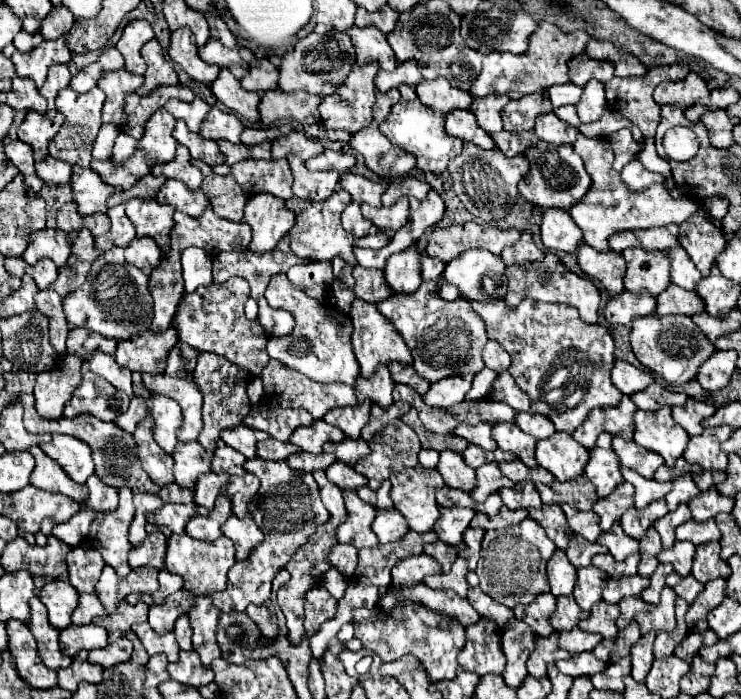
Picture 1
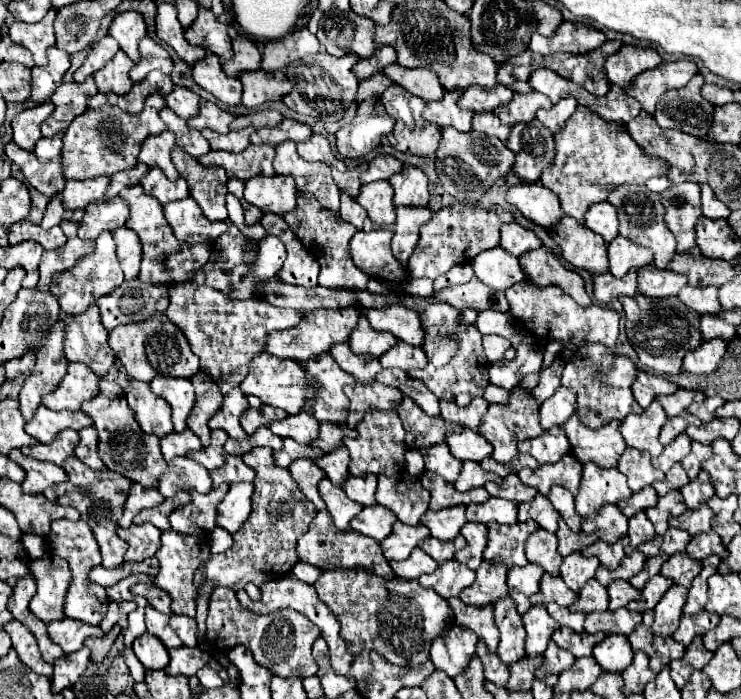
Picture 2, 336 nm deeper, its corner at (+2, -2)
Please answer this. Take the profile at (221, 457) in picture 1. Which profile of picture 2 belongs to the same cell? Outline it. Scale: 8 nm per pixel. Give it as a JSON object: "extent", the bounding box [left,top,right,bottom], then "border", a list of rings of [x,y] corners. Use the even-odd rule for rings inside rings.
{"extent":[188,430,228,472],"border":[[[212,430],[210,446],[206,450],[200,450],[200,452],[190,452],[188,458],[206,466],[208,472],[214,472],[226,464],[226,452],[224,452],[226,440],[228,440],[228,434],[224,430]]]}

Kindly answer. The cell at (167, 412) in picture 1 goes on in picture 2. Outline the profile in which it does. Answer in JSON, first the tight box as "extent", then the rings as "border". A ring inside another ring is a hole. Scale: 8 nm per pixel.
{"extent":[104,360,172,438],"border":[[[116,360],[112,372],[108,372],[108,376],[104,378],[110,378],[110,380],[118,380],[122,384],[122,390],[126,394],[126,400],[128,400],[128,406],[134,410],[136,414],[136,420],[140,424],[140,428],[146,432],[146,434],[154,434],[158,438],[166,438],[170,432],[172,432],[172,420],[170,420],[170,408],[168,408],[168,402],[166,400],[160,400],[160,396],[156,396],[148,384],[140,384],[136,380],[128,380],[128,376],[124,374],[124,368],[120,368],[120,362]]]}

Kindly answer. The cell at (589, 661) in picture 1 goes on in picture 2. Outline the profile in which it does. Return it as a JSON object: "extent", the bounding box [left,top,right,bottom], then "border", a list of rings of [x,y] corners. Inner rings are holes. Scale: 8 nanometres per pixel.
{"extent":[552,628,604,658],"border":[[[560,628],[554,632],[552,640],[562,648],[562,650],[568,650],[574,654],[574,658],[586,658],[586,656],[592,656],[592,648],[604,640],[604,632],[598,632],[598,634],[578,634],[578,632],[572,632],[570,628]]]}

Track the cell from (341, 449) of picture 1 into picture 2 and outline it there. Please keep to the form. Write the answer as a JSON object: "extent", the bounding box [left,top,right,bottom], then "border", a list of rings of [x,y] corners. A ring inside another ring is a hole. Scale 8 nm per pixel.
{"extent":[312,424,346,452],"border":[[[320,424],[320,436],[312,442],[316,448],[320,448],[322,452],[334,452],[344,444],[344,436],[346,430],[344,426],[336,426],[336,424]]]}

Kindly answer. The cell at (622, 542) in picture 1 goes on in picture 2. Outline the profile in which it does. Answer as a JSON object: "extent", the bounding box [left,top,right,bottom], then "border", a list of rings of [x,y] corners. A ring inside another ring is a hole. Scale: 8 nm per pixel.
{"extent":[582,506,628,544],"border":[[[604,506],[600,508],[600,516],[596,520],[584,520],[582,524],[584,534],[598,534],[598,538],[606,544],[616,544],[620,538],[628,536],[628,518],[620,512],[618,506]]]}

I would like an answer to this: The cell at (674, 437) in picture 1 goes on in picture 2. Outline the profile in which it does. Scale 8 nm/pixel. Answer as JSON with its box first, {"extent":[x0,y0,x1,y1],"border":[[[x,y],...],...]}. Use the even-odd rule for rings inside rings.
{"extent":[660,412,700,446],"border":[[[684,412],[684,414],[680,414],[680,416],[676,416],[676,418],[668,418],[666,420],[666,424],[662,426],[662,432],[660,432],[660,442],[662,442],[662,446],[668,446],[678,434],[682,434],[684,430],[686,430],[686,426],[690,426],[690,424],[700,424],[700,420],[696,418],[696,416],[692,416],[690,412]]]}

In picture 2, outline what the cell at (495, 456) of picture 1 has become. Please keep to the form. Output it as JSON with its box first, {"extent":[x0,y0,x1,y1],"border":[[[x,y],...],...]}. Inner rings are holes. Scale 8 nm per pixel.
{"extent":[446,428,492,462],"border":[[[464,428],[460,434],[448,434],[446,440],[452,456],[456,456],[458,460],[474,460],[474,462],[482,462],[484,458],[492,456],[492,446],[478,434],[472,432],[468,428]]]}

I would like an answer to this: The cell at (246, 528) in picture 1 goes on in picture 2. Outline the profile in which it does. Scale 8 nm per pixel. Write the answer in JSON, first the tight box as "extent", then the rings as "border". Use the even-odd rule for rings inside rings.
{"extent":[216,482,254,534],"border":[[[240,482],[240,484],[230,484],[228,494],[224,500],[218,504],[218,516],[216,524],[230,534],[238,532],[244,520],[250,514],[250,496],[254,492],[254,486],[250,482]]]}

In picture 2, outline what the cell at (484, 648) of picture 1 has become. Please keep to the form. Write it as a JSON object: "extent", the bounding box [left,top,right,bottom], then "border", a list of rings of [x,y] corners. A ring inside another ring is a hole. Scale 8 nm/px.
{"extent":[448,598,498,652],"border":[[[452,598],[452,600],[448,600],[448,604],[454,610],[456,626],[476,632],[476,636],[486,642],[488,652],[496,652],[498,628],[494,624],[492,608],[472,608],[472,606],[464,604],[460,598]]]}

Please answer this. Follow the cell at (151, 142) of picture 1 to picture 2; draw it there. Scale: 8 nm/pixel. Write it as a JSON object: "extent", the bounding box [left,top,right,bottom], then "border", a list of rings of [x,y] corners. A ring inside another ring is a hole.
{"extent":[62,94,166,180],"border":[[[152,94],[140,114],[126,114],[116,106],[104,106],[96,112],[86,110],[84,116],[72,120],[62,146],[64,180],[92,180],[98,176],[110,178],[116,172],[134,168],[142,142],[148,136],[156,136],[166,130],[166,124],[158,116],[162,108],[166,108],[166,100],[160,94]]]}

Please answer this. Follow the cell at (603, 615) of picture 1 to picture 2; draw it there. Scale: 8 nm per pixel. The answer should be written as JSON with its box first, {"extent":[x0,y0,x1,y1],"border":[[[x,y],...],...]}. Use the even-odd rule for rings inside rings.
{"extent":[570,580,608,614],"border":[[[588,580],[578,596],[580,596],[578,602],[570,606],[572,612],[590,614],[590,612],[606,612],[608,610],[608,592],[596,580]]]}

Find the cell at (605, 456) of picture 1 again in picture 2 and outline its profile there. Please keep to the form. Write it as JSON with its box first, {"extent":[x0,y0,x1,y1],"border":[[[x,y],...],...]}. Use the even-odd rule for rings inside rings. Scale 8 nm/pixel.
{"extent":[562,416,626,468],"border":[[[572,416],[562,428],[572,444],[572,454],[580,462],[592,462],[598,468],[614,468],[626,450],[618,424],[620,422],[612,420],[612,424],[606,424],[600,432],[588,432],[588,428],[580,428],[580,422]]]}

